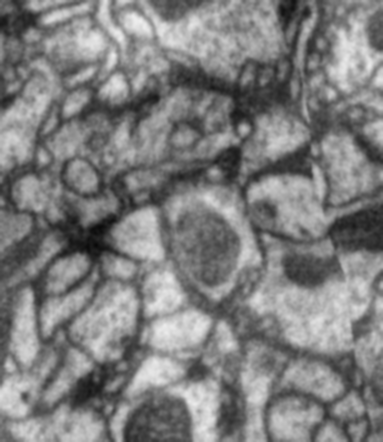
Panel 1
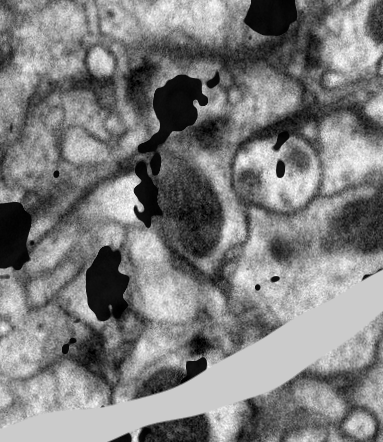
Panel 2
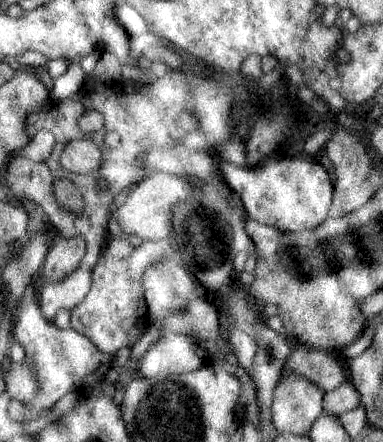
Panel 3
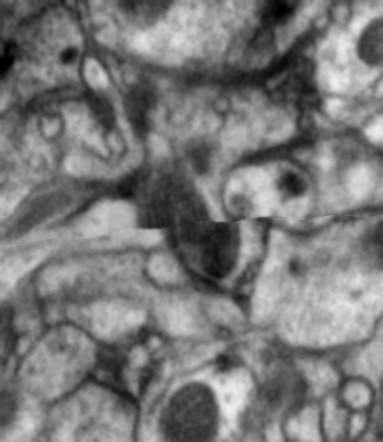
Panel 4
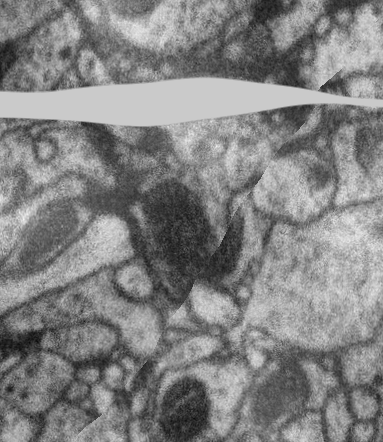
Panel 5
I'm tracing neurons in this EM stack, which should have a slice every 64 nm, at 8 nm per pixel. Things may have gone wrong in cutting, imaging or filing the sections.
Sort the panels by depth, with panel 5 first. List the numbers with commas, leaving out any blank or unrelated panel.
5, 4, 2, 1, 3

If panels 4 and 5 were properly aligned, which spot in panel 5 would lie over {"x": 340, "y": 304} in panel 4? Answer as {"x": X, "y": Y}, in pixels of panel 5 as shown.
{"x": 343, "y": 297}

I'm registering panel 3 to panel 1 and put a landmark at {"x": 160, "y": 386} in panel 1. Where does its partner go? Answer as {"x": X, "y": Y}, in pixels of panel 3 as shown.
{"x": 170, "y": 373}

